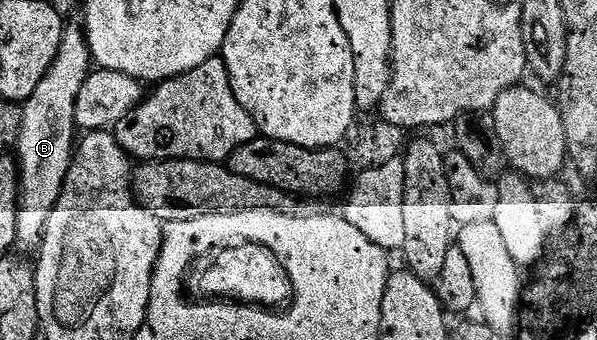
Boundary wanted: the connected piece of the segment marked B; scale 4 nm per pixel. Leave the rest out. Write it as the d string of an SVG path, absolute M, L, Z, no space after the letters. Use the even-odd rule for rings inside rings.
M67 27L62 33L60 54L56 54L56 62L44 74L44 82L36 86L32 98L21 105L22 129L16 145L16 159L20 165L20 207L18 210L18 242L19 253L37 253L42 244L42 236L48 226L48 218L62 196L62 188L66 185L66 175L70 162L76 151L76 102L80 98L80 88L90 77L92 57L90 43L86 40L85 31L81 27Z

